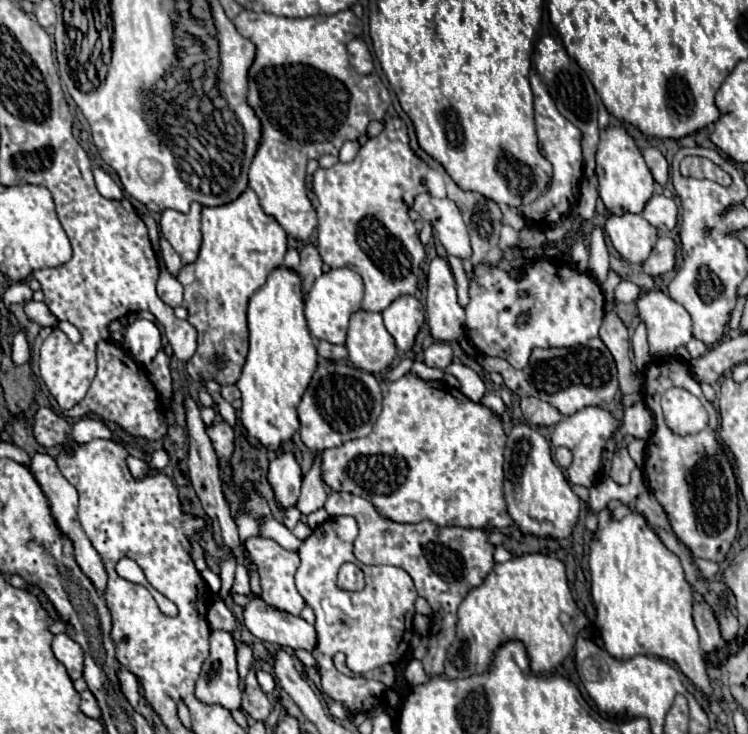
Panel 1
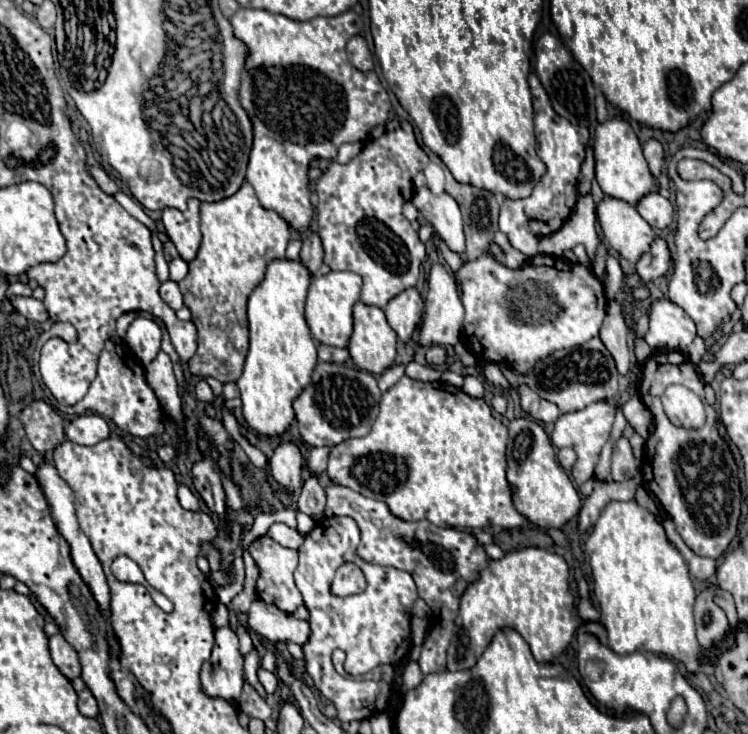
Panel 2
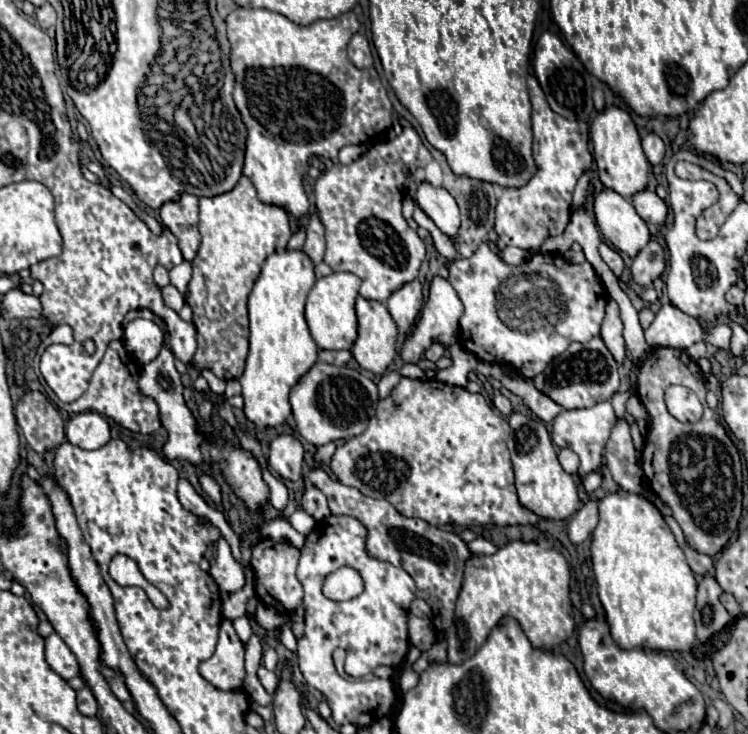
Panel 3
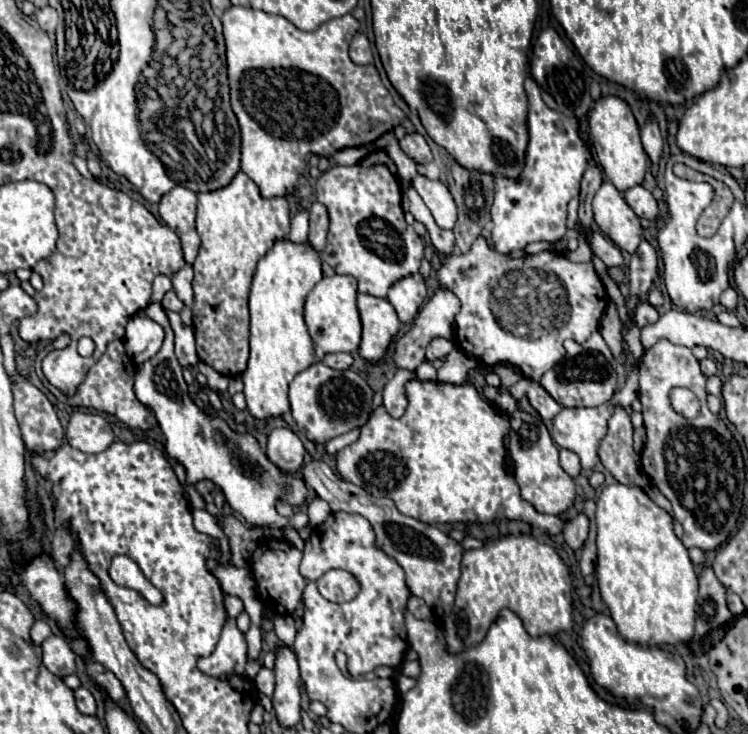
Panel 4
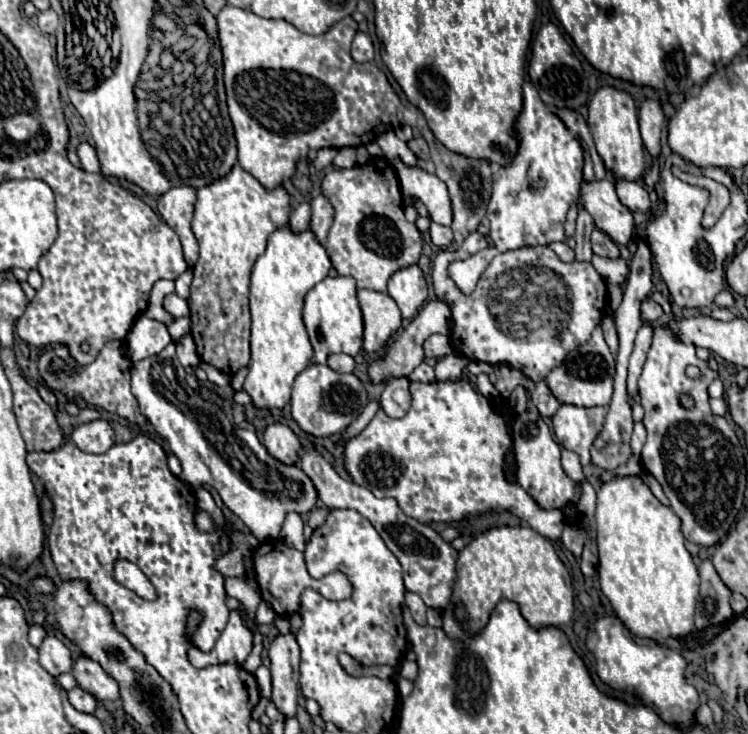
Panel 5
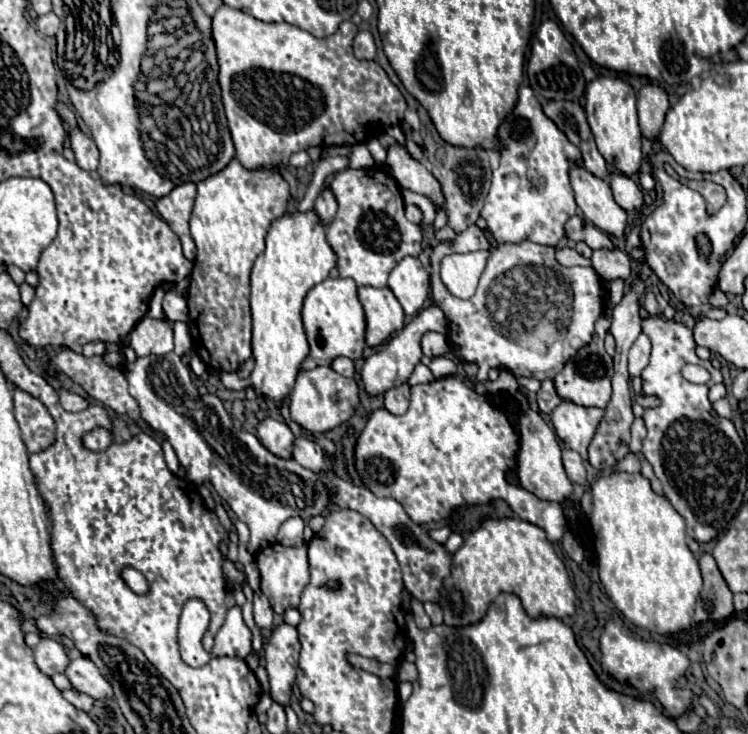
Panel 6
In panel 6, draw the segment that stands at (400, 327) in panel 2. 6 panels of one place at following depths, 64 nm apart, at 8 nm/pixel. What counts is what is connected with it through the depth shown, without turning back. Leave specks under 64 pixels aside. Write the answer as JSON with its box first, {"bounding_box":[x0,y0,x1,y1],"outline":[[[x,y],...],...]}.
{"bounding_box":[388,256,430,316],"outline":[[[404,256],[404,260],[400,260],[390,272],[388,286],[400,300],[404,314],[416,316],[428,296],[430,276],[418,258]]]}

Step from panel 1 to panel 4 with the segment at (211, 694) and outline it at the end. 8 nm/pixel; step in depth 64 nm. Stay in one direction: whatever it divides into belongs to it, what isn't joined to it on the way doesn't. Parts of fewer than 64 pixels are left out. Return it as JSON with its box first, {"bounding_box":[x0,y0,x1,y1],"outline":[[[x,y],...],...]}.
{"bounding_box":[198,618,248,678],"outline":[[[228,618],[222,636],[216,644],[216,650],[204,658],[204,664],[198,664],[198,668],[210,676],[226,678],[230,672],[244,674],[244,666],[248,660],[248,644],[246,636],[238,630],[236,620]]]}

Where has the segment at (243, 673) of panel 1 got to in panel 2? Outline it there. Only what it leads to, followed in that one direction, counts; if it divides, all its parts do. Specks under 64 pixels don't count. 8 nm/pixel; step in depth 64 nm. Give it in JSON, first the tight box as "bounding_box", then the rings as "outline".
{"bounding_box":[236,624,254,656],"outline":[[[240,624],[238,625],[236,634],[238,635],[239,639],[240,652],[243,656],[245,656],[248,654],[248,652],[250,652],[250,650],[252,650],[252,648],[254,648],[251,637],[248,633],[247,628]]]}

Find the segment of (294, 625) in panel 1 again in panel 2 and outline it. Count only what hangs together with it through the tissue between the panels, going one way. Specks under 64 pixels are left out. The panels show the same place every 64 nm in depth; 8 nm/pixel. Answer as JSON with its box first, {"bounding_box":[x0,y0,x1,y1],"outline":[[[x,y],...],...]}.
{"bounding_box":[248,598,310,644],"outline":[[[256,598],[248,610],[248,626],[270,642],[304,644],[310,634],[306,620],[296,620],[292,614],[278,610],[274,604],[264,604]]]}

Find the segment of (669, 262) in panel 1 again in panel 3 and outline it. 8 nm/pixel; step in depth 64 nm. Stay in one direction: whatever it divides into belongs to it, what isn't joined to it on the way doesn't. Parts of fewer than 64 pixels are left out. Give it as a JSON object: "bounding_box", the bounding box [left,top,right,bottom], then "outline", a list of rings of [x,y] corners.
{"bounding_box":[632,242,666,286],"outline":[[[648,242],[632,260],[632,278],[638,286],[650,286],[666,268],[664,250],[658,242]]]}

